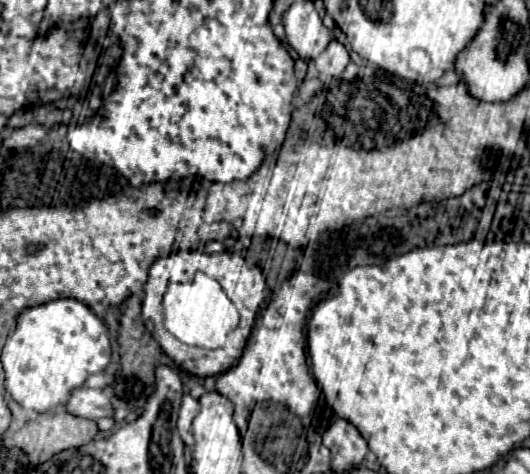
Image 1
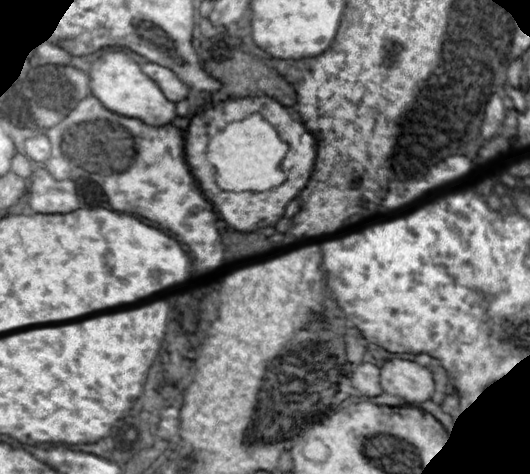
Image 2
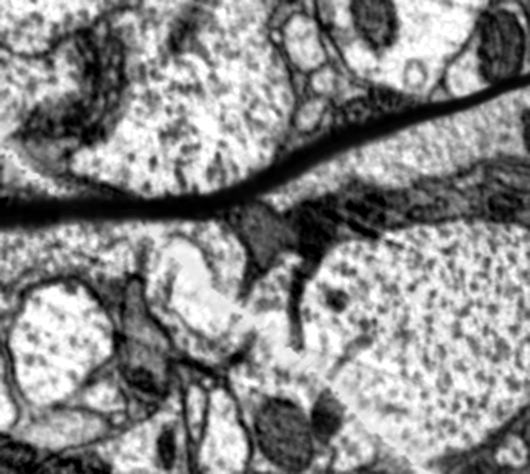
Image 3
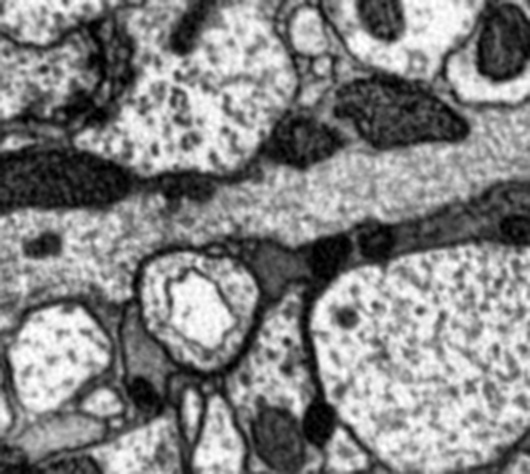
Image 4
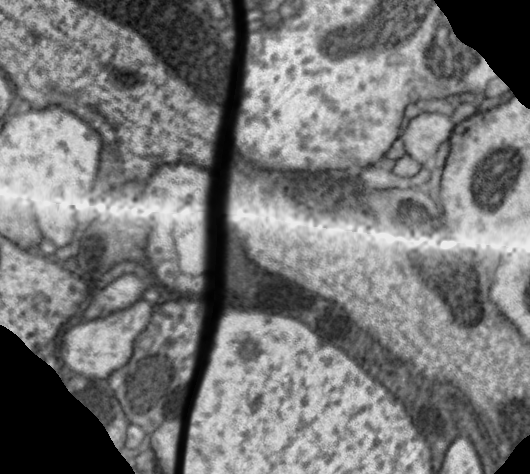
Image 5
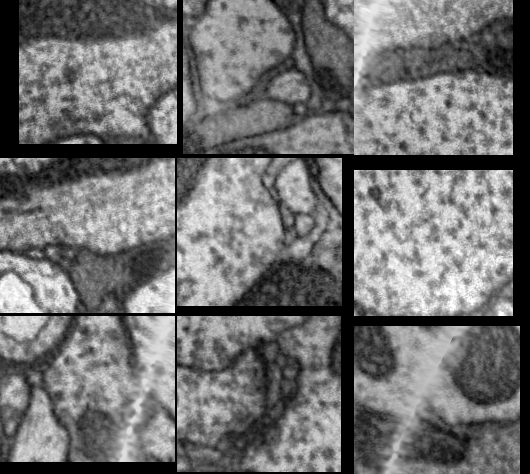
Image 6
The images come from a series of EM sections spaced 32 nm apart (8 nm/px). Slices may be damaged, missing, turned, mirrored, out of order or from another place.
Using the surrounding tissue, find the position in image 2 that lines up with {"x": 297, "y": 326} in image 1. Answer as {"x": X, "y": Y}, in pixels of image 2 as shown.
{"x": 181, "y": 232}

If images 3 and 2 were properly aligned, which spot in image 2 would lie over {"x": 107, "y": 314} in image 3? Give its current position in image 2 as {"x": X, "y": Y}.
{"x": 283, "y": 57}

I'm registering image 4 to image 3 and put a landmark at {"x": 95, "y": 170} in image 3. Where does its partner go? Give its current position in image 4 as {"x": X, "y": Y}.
{"x": 97, "y": 148}

